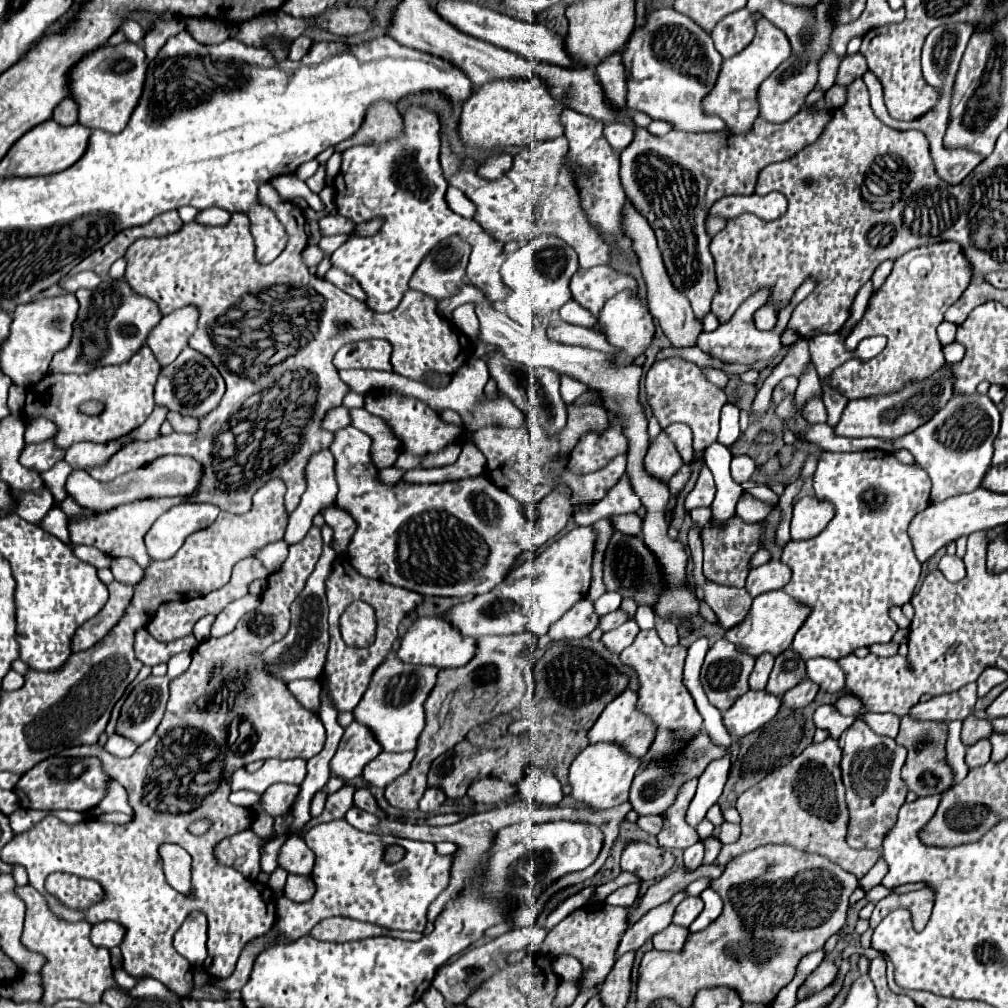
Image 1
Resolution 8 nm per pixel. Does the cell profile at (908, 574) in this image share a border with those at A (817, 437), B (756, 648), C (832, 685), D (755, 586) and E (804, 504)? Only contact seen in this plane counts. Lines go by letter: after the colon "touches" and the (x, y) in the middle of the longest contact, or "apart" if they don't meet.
A: touches (858, 451)
B: touches (802, 603)
C: touches (822, 656)
D: touches (790, 569)
E: touches (828, 522)

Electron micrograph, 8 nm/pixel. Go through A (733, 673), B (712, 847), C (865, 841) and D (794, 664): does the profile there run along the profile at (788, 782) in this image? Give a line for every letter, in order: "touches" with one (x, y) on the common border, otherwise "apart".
A: apart
B: touches (718, 853)
C: touches (849, 818)
D: apart

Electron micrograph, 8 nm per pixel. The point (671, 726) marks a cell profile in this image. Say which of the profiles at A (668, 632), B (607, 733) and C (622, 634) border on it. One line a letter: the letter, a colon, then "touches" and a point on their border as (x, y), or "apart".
A: touches (662, 640)
B: touches (650, 719)
C: touches (631, 643)

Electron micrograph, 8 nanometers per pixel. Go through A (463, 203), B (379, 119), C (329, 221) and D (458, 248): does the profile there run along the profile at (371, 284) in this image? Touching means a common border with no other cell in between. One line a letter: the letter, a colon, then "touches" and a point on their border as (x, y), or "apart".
A: touches (451, 209)
B: touches (378, 142)
C: touches (348, 217)
D: touches (432, 248)

